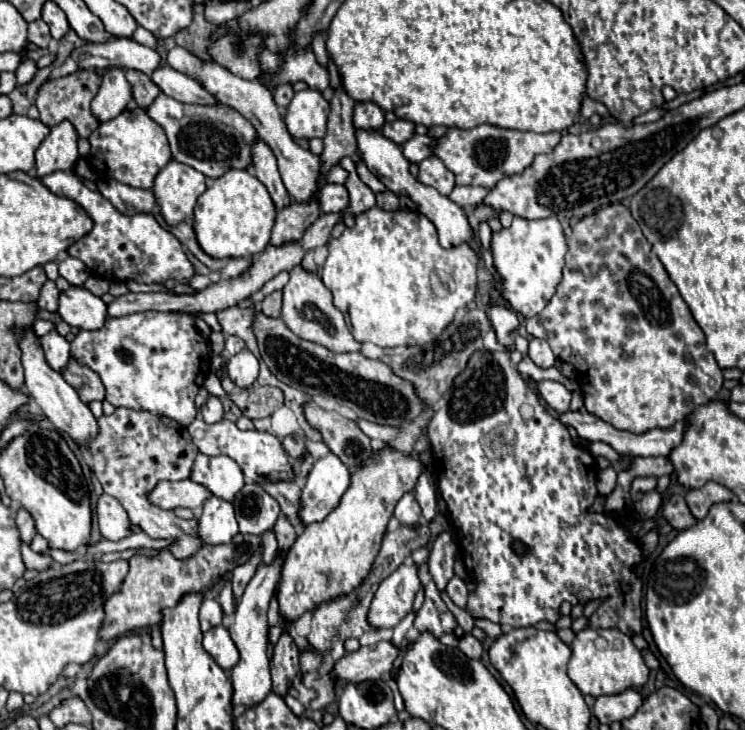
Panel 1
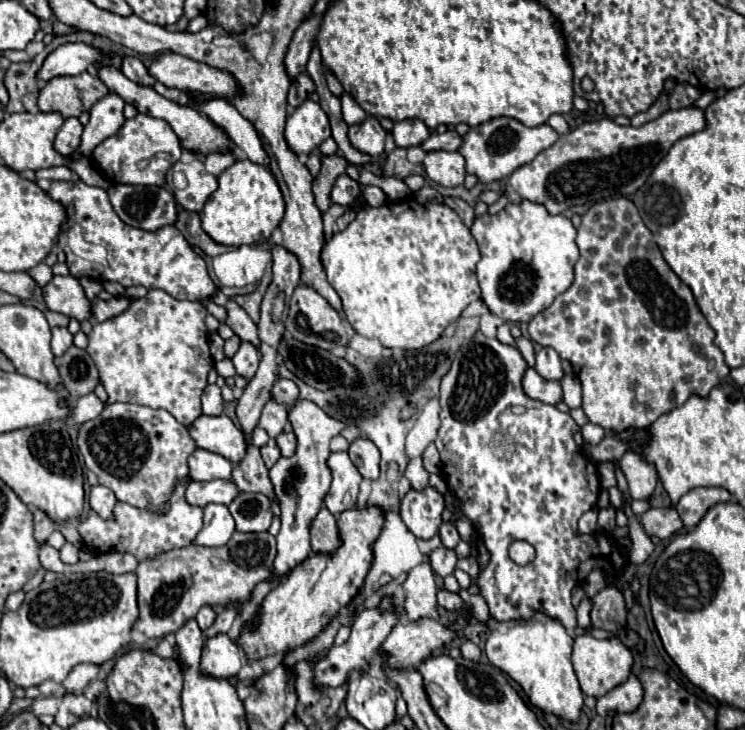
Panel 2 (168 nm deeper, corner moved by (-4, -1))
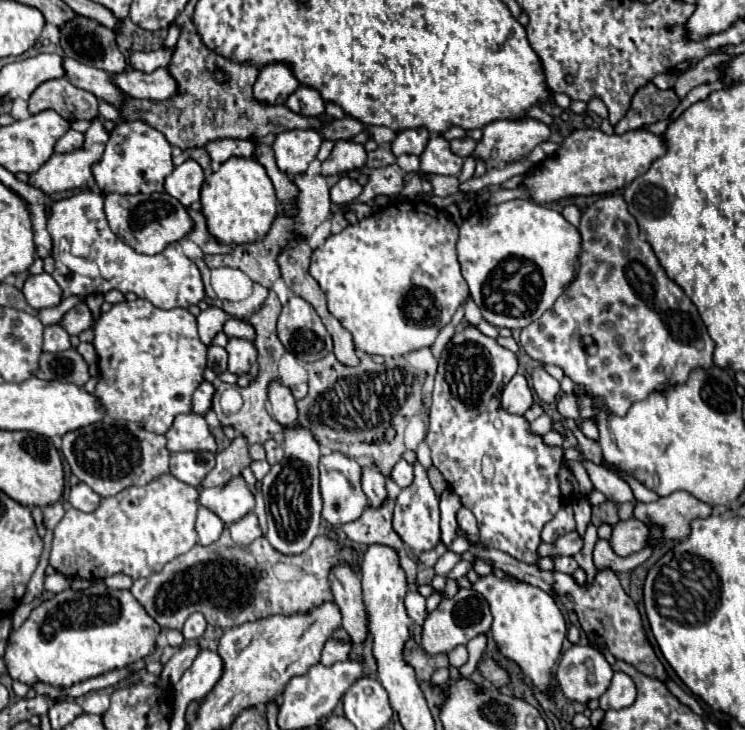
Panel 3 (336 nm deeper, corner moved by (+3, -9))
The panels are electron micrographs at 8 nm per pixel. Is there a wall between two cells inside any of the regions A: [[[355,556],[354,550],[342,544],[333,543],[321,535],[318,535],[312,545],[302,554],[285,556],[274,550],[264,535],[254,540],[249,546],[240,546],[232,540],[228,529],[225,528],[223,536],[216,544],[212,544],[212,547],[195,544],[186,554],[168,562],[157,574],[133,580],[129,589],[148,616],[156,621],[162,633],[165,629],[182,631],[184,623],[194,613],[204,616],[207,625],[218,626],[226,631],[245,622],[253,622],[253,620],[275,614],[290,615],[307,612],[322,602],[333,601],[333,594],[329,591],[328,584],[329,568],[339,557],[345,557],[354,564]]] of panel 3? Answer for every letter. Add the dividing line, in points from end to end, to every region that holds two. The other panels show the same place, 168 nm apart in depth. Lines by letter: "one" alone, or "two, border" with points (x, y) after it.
A: one

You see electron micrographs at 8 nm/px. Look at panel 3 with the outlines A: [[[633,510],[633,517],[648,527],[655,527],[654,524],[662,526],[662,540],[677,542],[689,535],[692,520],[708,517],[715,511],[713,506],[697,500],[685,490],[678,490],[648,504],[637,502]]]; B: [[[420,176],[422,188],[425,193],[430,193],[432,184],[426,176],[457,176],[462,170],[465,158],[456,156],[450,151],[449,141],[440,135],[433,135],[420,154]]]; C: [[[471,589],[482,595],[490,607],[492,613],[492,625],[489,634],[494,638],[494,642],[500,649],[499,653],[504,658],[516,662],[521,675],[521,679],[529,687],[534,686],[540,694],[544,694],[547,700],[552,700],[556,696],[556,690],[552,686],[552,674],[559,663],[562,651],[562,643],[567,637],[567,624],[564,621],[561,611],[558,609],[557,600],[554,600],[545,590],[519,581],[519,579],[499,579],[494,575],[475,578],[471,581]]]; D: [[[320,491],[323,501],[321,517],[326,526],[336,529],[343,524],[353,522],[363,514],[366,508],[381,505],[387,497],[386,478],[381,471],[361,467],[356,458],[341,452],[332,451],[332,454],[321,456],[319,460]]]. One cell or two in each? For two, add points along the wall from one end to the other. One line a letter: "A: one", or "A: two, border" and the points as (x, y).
A: one
B: one
C: one
D: two, border (361, 467), (360, 487), (370, 504)

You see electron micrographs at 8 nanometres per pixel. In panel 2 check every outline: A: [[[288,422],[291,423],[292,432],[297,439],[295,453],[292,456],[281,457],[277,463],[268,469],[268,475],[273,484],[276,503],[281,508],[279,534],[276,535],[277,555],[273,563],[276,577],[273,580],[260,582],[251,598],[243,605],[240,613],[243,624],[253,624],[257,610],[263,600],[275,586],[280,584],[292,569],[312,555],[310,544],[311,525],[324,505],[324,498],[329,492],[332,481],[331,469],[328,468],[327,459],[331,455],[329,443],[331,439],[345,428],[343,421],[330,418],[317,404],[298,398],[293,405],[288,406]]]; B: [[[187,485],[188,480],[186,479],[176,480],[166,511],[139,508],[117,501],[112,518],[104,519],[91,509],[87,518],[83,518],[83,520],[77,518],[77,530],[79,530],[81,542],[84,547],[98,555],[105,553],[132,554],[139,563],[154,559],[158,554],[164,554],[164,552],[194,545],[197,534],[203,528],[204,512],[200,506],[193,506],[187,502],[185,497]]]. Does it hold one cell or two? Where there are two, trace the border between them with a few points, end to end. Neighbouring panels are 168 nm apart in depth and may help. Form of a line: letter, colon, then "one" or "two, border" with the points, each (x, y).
A: one
B: one

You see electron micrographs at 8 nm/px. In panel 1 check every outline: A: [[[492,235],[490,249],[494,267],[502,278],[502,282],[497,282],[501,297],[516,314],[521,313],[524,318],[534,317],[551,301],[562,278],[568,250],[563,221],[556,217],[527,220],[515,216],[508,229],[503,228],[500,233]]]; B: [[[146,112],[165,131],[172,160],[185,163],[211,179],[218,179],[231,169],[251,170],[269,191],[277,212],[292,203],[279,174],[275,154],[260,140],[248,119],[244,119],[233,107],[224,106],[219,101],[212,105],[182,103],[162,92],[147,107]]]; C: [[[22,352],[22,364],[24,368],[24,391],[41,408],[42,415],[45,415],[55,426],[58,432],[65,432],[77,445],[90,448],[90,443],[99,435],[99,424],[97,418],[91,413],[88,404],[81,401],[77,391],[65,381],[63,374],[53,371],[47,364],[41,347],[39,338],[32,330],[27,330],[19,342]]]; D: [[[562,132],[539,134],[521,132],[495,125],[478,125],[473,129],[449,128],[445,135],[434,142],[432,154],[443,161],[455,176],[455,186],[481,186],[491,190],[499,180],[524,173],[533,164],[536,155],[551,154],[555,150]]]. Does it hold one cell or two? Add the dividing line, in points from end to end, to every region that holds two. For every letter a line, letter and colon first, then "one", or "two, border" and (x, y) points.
A: one
B: two, border (259, 140), (252, 147), (251, 169)
C: one
D: one

